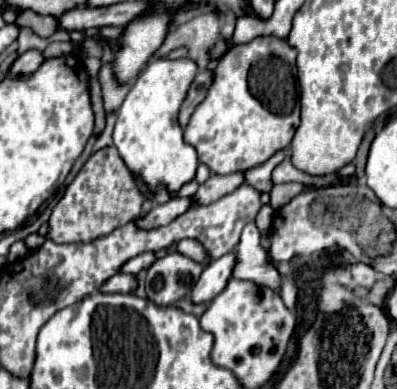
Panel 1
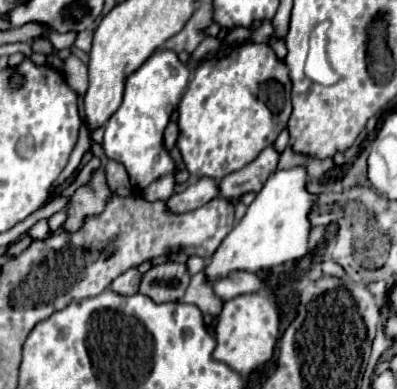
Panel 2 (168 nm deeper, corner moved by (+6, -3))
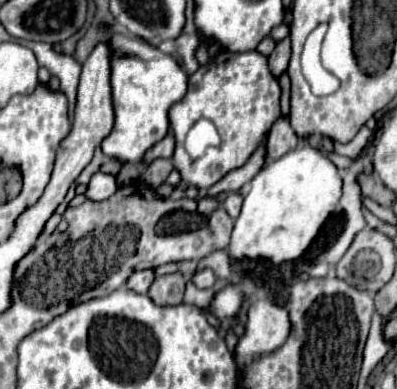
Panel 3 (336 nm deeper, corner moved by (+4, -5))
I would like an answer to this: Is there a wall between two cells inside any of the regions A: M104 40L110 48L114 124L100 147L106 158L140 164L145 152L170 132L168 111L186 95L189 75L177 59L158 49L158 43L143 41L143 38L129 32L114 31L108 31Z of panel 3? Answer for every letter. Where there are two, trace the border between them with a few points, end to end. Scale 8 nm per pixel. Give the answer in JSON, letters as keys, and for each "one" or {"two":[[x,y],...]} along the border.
{"A":"one"}

